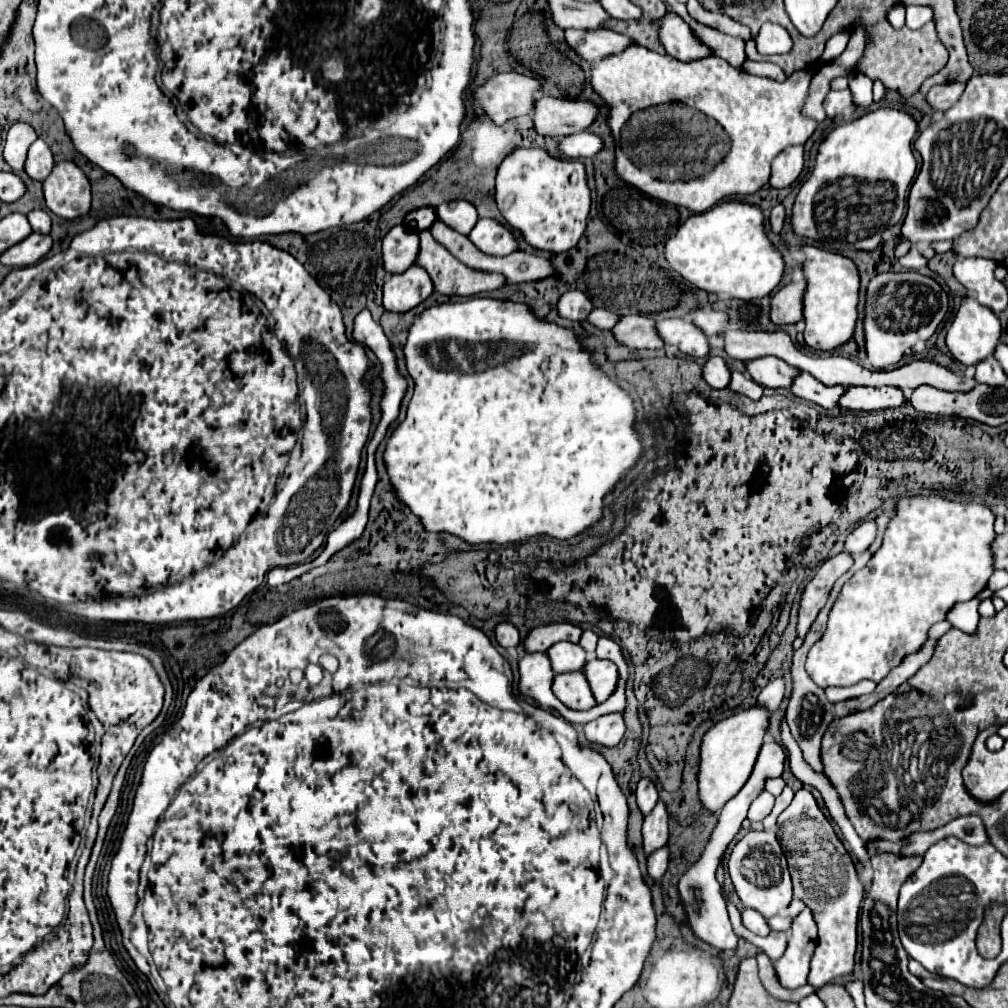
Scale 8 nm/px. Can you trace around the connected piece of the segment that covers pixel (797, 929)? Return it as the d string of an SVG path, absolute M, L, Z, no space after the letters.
M805 908L791 926L791 938L785 954L775 962L777 976L785 988L799 988L807 984L809 960L817 944L817 924L813 912Z

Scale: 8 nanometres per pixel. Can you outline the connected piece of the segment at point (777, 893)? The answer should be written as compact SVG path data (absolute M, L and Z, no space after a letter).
M749 830L731 850L727 870L729 870L731 882L737 890L737 896L741 898L741 902L747 908L759 910L765 918L779 914L781 910L785 910L791 904L791 898L793 898L791 896L791 890L793 890L791 876L789 876L785 854L783 854L775 834L765 832L765 830L761 830L761 832Z

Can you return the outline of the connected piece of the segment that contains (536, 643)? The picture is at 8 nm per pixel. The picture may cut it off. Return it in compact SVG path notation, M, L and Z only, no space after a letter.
M555 622L555 624L545 624L545 626L537 626L529 632L529 636L525 638L525 648L527 652L547 652L553 644L557 642L579 642L583 630L575 624L569 622Z

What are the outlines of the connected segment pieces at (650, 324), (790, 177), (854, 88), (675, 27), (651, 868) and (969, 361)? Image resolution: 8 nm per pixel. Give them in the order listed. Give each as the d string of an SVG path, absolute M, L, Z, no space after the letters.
M623 316L613 328L615 338L627 348L663 348L665 342L655 330L655 320L649 316Z
M793 146L783 150L773 162L771 162L771 180L769 184L773 188L785 188L789 184L793 184L805 164L805 148L803 146Z
M855 72L855 74L849 76L849 88L853 92L857 108L869 108L873 104L871 86L873 86L873 80L869 80L865 74Z
M667 12L661 20L661 42L665 50L681 62L693 62L713 56L713 50L707 44L703 44L693 34L689 24L675 12Z
M663 846L661 850L655 850L653 854L649 854L649 860L647 860L647 872L649 872L649 876L651 876L653 880L661 880L661 876L667 872L669 858L671 858L669 846Z
M963 298L959 312L951 324L951 328L947 330L947 348L953 354L955 360L959 360L965 366L975 366L981 360L989 358L1001 338L1001 322L999 318L985 306L981 306L977 300L973 298Z

